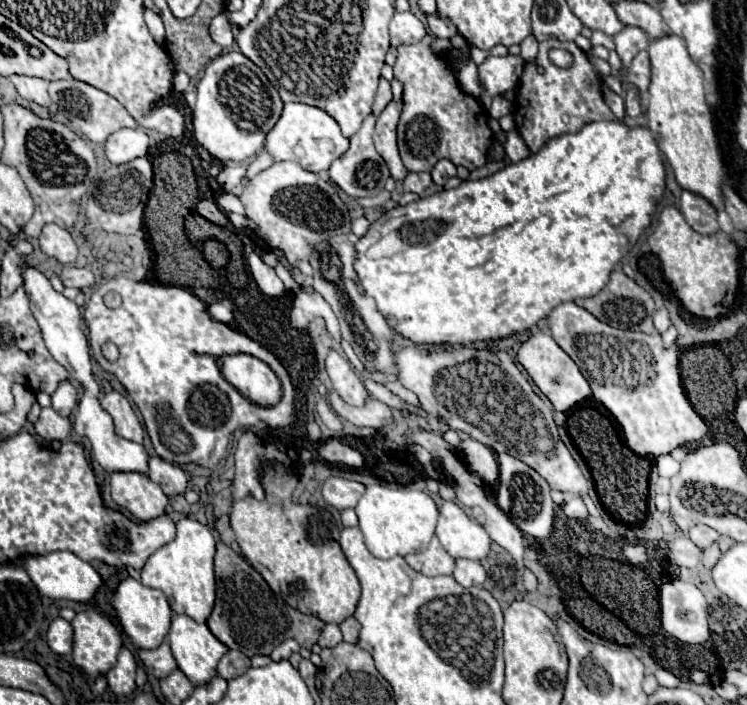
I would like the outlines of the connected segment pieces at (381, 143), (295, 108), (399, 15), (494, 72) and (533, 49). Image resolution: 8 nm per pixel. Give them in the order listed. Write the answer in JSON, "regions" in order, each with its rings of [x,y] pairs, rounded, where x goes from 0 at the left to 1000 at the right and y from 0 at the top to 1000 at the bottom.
{"regions":[[[[521,145],[518,153],[507,162],[505,176],[502,176],[502,190],[499,190],[499,201],[505,216],[510,218],[510,224],[518,230],[518,238],[523,244],[523,252],[529,258],[539,255],[545,250],[545,241],[534,224],[534,213],[531,213],[531,193],[529,193],[529,182],[534,173],[534,162],[537,162],[537,145]]],[[[384,145],[373,173],[365,187],[357,193],[355,213],[368,227],[398,227],[414,244],[435,244],[443,230],[451,227],[467,210],[467,196],[462,196],[451,179],[451,173],[430,153],[411,148],[390,148]]],[[[529,17],[521,34],[521,45],[523,45],[523,65],[558,62],[572,48],[569,37],[550,17]]],[[[679,77],[673,82],[655,79],[641,91],[641,116],[644,116],[644,148],[655,156],[657,142],[665,133],[676,133],[695,119],[695,105],[700,99],[700,82]]],[[[708,48],[700,60],[697,60],[697,79],[703,82],[703,85],[716,85],[716,79],[719,79],[719,54],[714,51],[714,48]]]]}

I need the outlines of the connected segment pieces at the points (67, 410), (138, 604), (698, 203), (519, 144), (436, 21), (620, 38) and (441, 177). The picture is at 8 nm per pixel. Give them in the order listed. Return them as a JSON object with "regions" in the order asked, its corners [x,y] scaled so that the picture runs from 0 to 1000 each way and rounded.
{"regions":[[[[84,539],[84,542],[76,548],[74,559],[71,559],[71,579],[74,579],[82,590],[92,593],[95,584],[98,584],[98,579],[100,579],[100,573],[103,573],[103,550],[100,550],[92,539]]],[[[167,820],[157,831],[157,837],[149,848],[149,857],[157,865],[157,874],[162,879],[167,899],[178,908],[178,913],[183,919],[210,919],[210,913],[216,913],[221,908],[226,888],[229,888],[229,862],[226,862],[224,845],[216,837],[197,834],[178,820]]],[[[917,270],[912,275],[912,292],[909,295],[912,295],[920,318],[930,329],[944,332],[944,335],[963,329],[963,315],[960,315],[957,295],[946,284],[941,284],[938,278]]],[[[692,184],[679,187],[679,199],[676,199],[673,210],[676,210],[676,218],[679,218],[679,224],[684,230],[695,230],[695,227],[700,227],[700,224],[705,224],[711,218]]],[[[585,20],[572,23],[572,34],[574,34],[574,43],[580,45],[580,51],[585,51],[585,54],[598,54],[598,57],[604,57],[604,54],[612,48],[609,40],[601,34],[601,28],[596,28],[596,26],[585,23]]],[[[837,37],[823,54],[823,71],[837,91],[842,91],[847,85],[847,79],[855,74],[855,71],[863,71],[866,68],[866,48],[861,40],[853,40],[853,37]]],[[[588,227],[588,230],[580,235],[577,250],[580,250],[580,258],[582,258],[582,261],[593,264],[601,252],[612,250],[612,238],[609,238],[609,233],[606,233],[604,227]]]]}

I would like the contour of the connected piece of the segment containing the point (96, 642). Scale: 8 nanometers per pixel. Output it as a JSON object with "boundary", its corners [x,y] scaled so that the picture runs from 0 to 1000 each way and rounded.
{"boundary":[[[130,865],[106,868],[98,882],[100,911],[98,911],[98,936],[111,948],[114,956],[135,959],[154,942],[157,925],[162,922],[162,899],[157,891],[133,871]]]}

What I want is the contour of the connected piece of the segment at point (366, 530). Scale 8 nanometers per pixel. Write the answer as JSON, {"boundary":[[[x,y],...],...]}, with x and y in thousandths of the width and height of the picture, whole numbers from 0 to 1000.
{"boundary":[[[513,687],[491,689],[491,698],[483,704],[478,721],[481,749],[489,760],[489,774],[505,791],[545,789],[550,783],[569,780],[585,743],[585,718],[580,706],[561,695],[521,692]]]}

